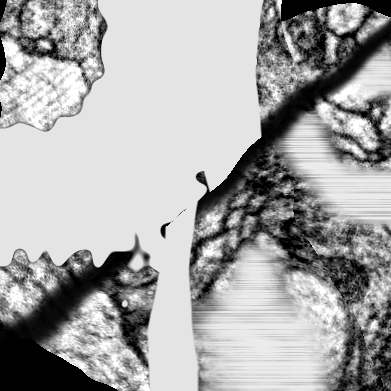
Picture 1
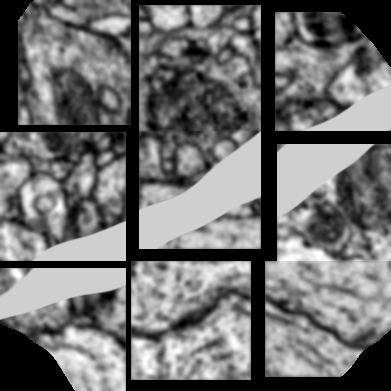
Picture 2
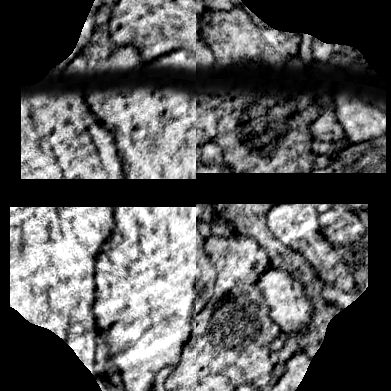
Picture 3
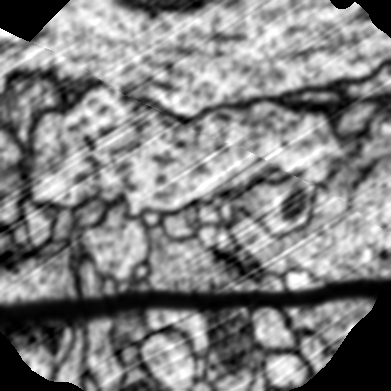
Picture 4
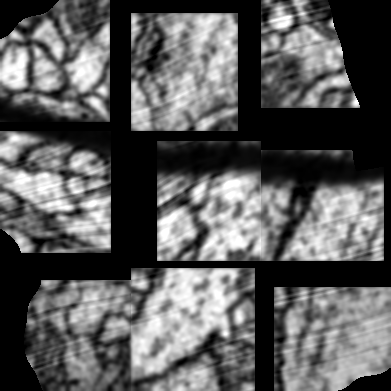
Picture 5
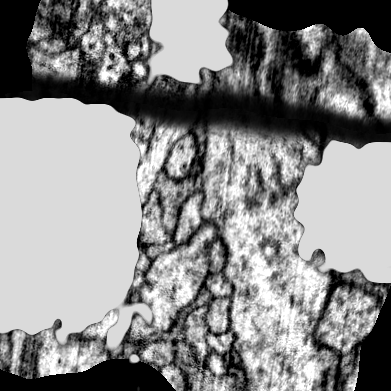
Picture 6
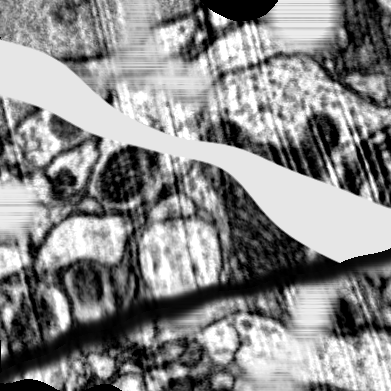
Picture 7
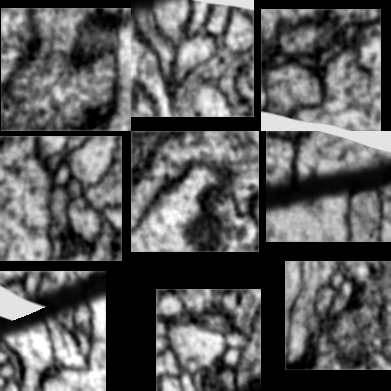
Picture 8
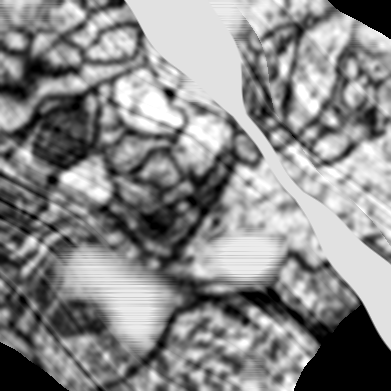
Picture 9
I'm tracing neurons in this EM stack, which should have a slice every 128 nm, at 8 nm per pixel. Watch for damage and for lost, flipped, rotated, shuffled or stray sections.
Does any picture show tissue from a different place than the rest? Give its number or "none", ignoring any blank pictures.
7

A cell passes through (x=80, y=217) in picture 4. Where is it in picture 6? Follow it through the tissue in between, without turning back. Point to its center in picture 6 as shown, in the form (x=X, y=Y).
(x=216, y=254)

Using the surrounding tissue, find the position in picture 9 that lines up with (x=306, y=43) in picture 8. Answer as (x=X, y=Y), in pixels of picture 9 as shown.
(x=269, y=309)

